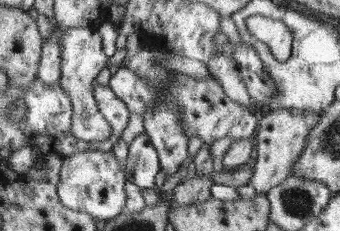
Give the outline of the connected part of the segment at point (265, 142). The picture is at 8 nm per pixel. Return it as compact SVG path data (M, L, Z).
M286 109L263 111L261 125L258 127L256 140L256 163L251 171L250 182L248 185L254 188L257 195L266 195L274 187L285 181L293 164L305 148L305 138L308 131L318 122L320 114L315 112L299 113L297 110L289 111Z

